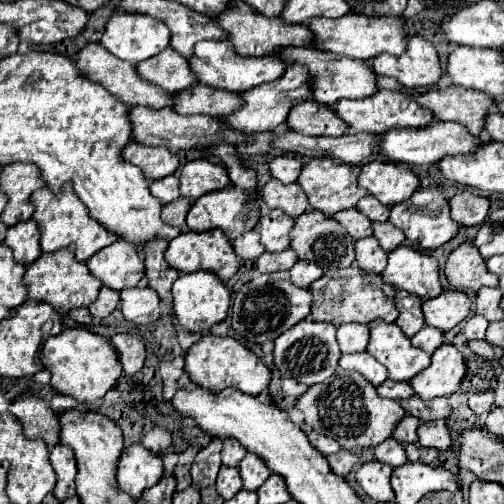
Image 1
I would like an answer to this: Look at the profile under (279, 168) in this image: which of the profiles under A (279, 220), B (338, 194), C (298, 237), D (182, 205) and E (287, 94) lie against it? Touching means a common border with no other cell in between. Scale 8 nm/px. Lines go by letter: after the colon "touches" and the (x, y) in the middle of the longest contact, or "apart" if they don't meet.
A: apart
B: touches (299, 173)
C: apart
D: apart
E: apart

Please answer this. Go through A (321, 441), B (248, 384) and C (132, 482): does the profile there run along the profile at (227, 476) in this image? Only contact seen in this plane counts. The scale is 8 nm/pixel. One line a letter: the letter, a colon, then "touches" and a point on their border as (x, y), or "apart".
A: apart
B: apart
C: apart

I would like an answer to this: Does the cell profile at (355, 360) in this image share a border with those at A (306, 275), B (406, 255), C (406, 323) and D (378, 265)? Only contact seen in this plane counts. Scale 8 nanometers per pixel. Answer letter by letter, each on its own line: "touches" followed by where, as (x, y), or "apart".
A: apart
B: apart
C: apart
D: apart

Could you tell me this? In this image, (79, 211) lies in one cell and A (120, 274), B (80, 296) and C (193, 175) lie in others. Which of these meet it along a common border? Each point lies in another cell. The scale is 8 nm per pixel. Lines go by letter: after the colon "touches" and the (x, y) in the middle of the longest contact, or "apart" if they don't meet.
A: touches (102, 248)
B: touches (65, 247)
C: apart

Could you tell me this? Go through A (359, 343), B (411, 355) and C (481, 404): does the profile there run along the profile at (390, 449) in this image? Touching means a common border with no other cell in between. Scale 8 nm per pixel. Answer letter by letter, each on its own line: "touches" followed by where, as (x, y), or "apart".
A: apart
B: apart
C: apart

